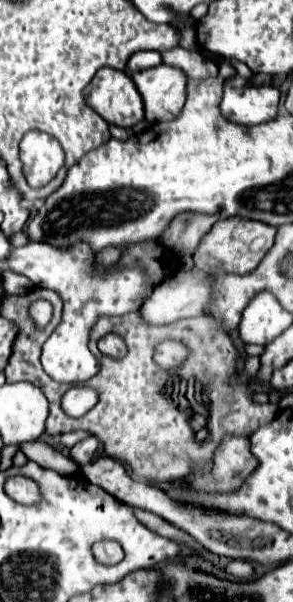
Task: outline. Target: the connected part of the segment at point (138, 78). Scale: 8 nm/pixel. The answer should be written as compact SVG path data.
M160 64L132 74L136 90L144 102L144 114L150 124L176 118L186 102L186 74Z

